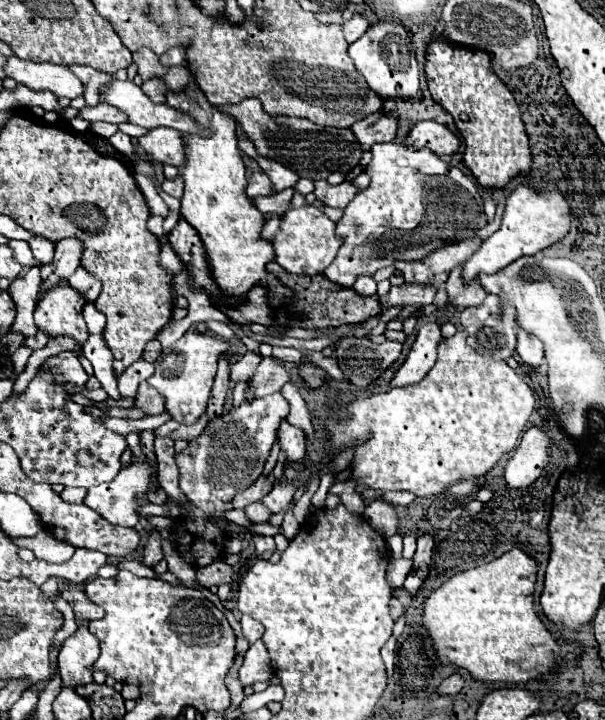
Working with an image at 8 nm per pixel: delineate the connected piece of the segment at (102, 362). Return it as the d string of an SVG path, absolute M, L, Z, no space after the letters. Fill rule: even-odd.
M99 334L89 336L89 340L83 344L83 354L93 364L95 378L101 382L105 392L115 400L121 398L119 392L117 392L117 380L115 380L115 372L113 372L115 356L111 354L111 350L107 350L107 344L103 342L103 336L99 336Z

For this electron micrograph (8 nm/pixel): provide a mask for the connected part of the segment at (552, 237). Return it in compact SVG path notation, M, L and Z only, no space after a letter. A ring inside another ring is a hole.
M547 184L543 192L537 192L529 186L517 186L505 202L499 230L491 234L487 240L483 240L479 250L463 264L461 278L465 284L469 284L481 272L495 274L497 270L503 270L521 256L535 256L537 252L561 240L567 232L569 232L569 204L555 186Z

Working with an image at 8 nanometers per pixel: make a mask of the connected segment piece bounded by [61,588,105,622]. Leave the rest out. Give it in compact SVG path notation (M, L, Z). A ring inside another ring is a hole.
M69 588L69 590L63 590L61 596L71 604L77 622L83 622L83 620L85 620L85 622L99 620L99 618L103 618L103 614L105 614L105 610L99 608L97 604L93 604L93 602L85 596L85 592L83 592L81 588Z

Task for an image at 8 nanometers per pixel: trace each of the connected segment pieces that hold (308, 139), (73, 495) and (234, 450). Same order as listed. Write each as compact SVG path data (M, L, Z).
M251 98L243 100L239 104L229 104L229 106L219 106L225 114L233 116L245 136L255 144L255 150L259 156L275 160L283 166L289 166L297 176L309 178L309 180L325 180L329 172L339 172L339 174L349 174L359 158L361 158L361 148L351 134L351 130L345 128L329 128L329 126L319 126L313 124L307 118L291 118L291 116L269 116L263 108L261 102Z
M65 488L59 496L61 496L61 500L73 504L73 502L77 502L77 500L83 500L85 494L87 494L85 488Z
M281 392L253 402L243 402L239 408L209 422L203 434L189 442L185 452L175 454L181 472L179 486L185 492L191 510L185 520L185 528L175 528L175 548L191 566L207 566L215 558L223 556L223 544L229 534L213 524L211 518L223 518L223 512L231 510L231 498L261 476L263 464L269 458L273 442L277 440L279 422L287 414L289 402Z

